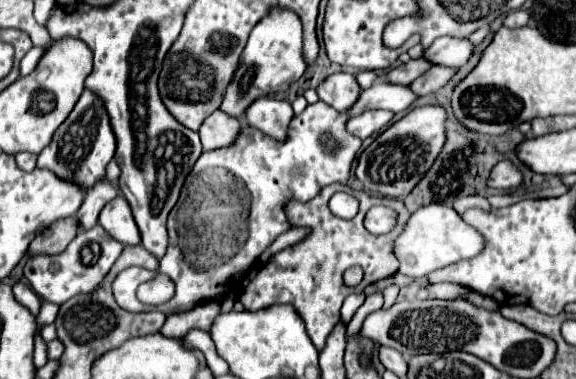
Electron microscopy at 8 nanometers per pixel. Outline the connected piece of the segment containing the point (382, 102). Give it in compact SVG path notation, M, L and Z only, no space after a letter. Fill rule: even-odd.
M380 74L376 78L376 84L372 84L372 88L366 88L360 92L360 100L356 100L356 106L352 106L352 112L346 112L346 116L352 118L364 110L402 112L402 110L408 110L408 106L414 100L416 100L416 94L408 86L390 84Z

